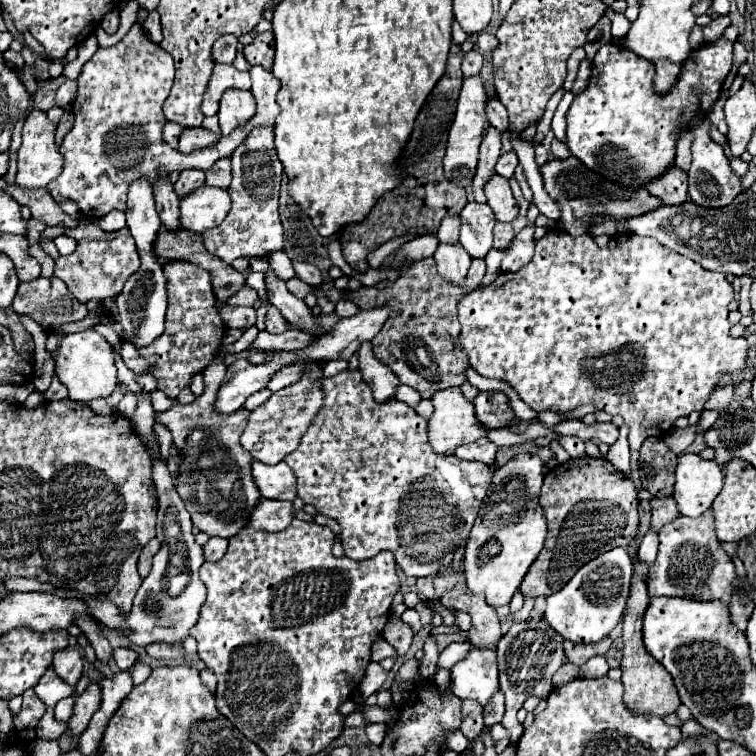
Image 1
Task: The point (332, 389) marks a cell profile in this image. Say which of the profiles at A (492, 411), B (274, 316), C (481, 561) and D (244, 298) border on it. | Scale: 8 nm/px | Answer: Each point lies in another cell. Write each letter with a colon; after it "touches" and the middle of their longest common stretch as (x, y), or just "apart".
A: apart
B: apart
C: touches (482, 504)
D: apart

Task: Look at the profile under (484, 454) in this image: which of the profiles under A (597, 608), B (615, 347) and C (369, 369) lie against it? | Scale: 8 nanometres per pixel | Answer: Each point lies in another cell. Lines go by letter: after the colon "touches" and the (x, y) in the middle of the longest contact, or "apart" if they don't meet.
A: apart
B: apart
C: apart

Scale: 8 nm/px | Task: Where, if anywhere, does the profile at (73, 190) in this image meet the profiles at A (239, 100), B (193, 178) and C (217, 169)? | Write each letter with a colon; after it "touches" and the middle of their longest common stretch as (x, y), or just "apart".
A: touches (247, 119)
B: touches (193, 168)
C: touches (217, 161)

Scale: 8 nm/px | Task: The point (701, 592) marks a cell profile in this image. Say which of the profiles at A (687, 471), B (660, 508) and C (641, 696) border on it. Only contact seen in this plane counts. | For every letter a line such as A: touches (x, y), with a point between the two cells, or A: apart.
A: touches (697, 515)
B: touches (667, 523)
C: touches (645, 583)

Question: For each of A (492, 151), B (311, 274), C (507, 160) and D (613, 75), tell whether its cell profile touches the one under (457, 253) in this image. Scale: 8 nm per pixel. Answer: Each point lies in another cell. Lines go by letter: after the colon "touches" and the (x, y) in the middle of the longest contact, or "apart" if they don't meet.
A: apart
B: apart
C: apart
D: apart

